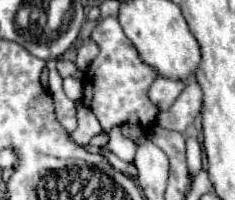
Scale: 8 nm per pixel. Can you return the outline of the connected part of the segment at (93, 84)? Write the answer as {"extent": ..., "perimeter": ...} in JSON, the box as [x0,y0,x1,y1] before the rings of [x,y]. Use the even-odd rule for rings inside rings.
{"extent":[82,16,158,134],"perimeter":[[[114,16],[102,18],[92,30],[90,40],[98,44],[100,52],[84,76],[82,104],[90,108],[98,118],[102,126],[102,134],[108,134],[114,126],[122,126],[122,124],[138,124],[144,128],[152,126],[158,108],[148,100],[148,88],[152,86],[156,72],[138,58],[138,52],[134,44],[126,38],[118,18]]]}

